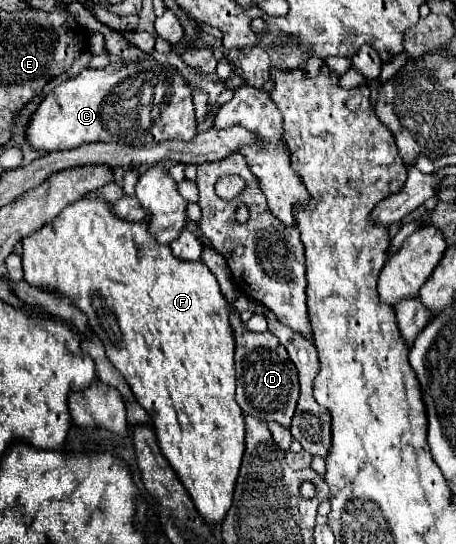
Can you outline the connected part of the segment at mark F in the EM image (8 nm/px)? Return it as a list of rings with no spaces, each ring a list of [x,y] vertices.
[[[80,199],[80,201],[74,201],[52,223],[44,225],[34,235],[28,235],[22,241],[22,247],[24,247],[24,251],[22,251],[24,281],[30,283],[30,285],[48,289],[48,291],[58,291],[62,297],[68,297],[82,313],[86,313],[92,331],[98,335],[98,339],[106,347],[106,355],[108,355],[110,363],[124,375],[124,379],[130,385],[136,401],[152,417],[162,455],[168,459],[168,463],[176,471],[178,479],[182,481],[182,485],[190,493],[200,517],[210,527],[220,525],[222,519],[226,517],[226,511],[230,509],[234,487],[236,487],[236,479],[238,479],[238,467],[240,467],[242,457],[244,457],[244,413],[238,407],[238,403],[234,401],[234,389],[236,389],[234,375],[236,375],[236,369],[234,369],[234,335],[232,335],[232,327],[230,327],[230,315],[234,311],[252,311],[254,314],[264,314],[268,309],[262,303],[256,303],[250,297],[240,297],[240,299],[236,299],[232,303],[226,301],[226,297],[220,291],[220,285],[218,285],[216,277],[210,273],[210,269],[204,263],[200,263],[200,261],[190,263],[190,261],[176,259],[168,245],[158,245],[154,241],[154,237],[148,233],[148,225],[146,223],[128,223],[124,219],[114,217],[104,199]]]

